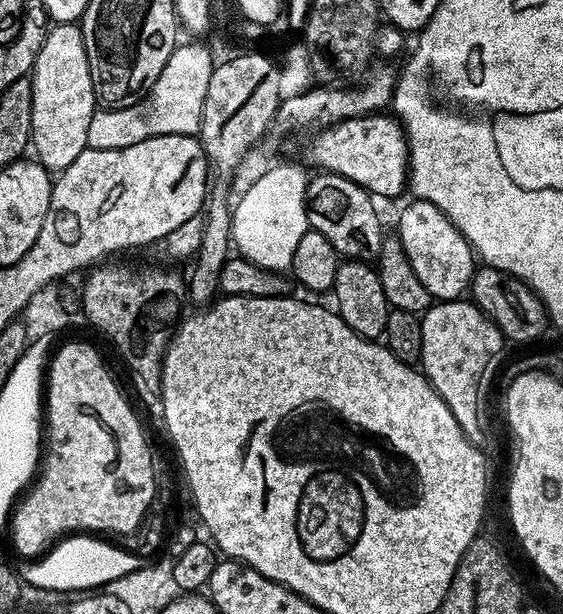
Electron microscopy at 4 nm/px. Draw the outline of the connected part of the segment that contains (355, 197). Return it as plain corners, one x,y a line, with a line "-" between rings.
323,171
316,175
309,179
305,196
309,227
329,239
337,255
345,259
375,261
380,255
384,234
371,193
336,173

